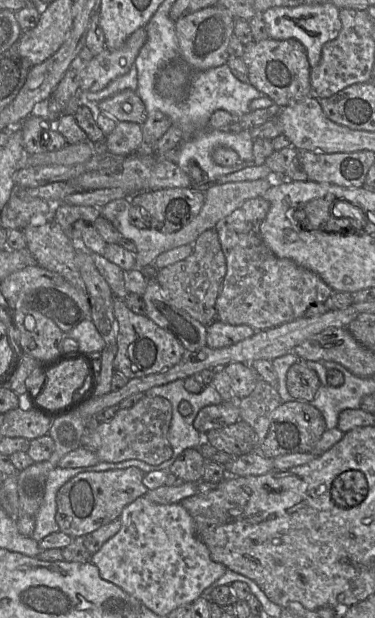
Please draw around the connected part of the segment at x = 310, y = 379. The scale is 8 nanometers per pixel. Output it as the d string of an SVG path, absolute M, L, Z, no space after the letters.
M297 362L288 369L286 386L294 400L311 403L321 383L314 370L303 362Z

